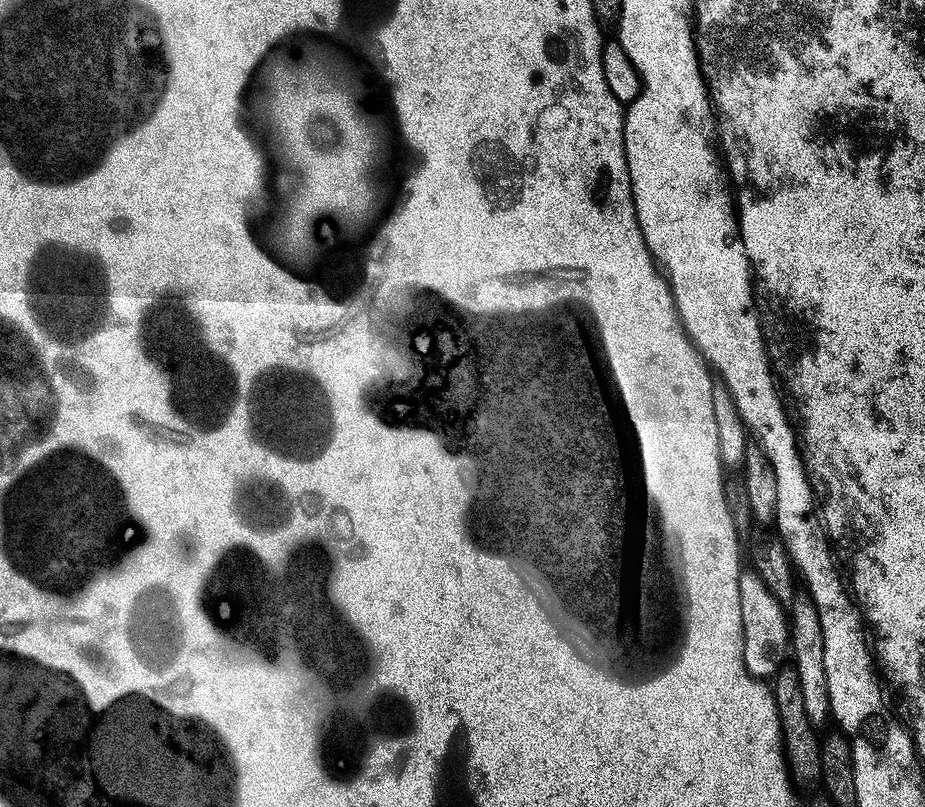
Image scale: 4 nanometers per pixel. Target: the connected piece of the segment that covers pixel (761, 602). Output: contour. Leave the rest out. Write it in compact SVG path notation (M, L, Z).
M744 570L741 571L738 582L738 606L742 610L742 658L744 665L748 673L755 676L757 680L767 681L780 671L790 652L790 620L786 615L785 605L780 604L778 598L774 598L774 594L770 594L770 590L766 590L766 582L762 582L762 578L755 570Z

